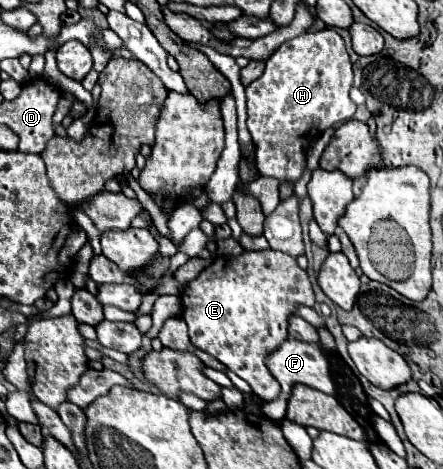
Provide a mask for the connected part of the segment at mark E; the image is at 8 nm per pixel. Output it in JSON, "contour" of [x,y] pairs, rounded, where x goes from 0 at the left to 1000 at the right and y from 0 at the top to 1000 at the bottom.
{"contour":[[[614,529],[582,537],[546,537],[542,546],[492,546],[474,567],[465,567],[433,601],[424,601],[406,627],[411,640],[411,678],[424,691],[429,725],[442,742],[492,763],[515,789],[533,793],[555,810],[573,840],[596,857],[632,840],[628,810],[609,797],[600,763],[637,738],[650,721],[650,678],[668,670],[673,652],[709,652],[709,623],[695,597],[695,584],[668,563],[668,550],[623,537]]]}

